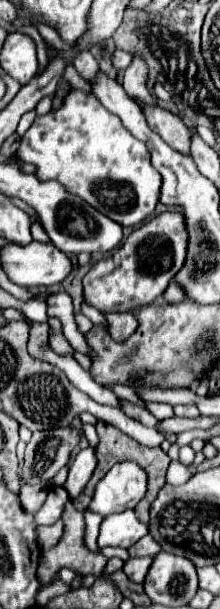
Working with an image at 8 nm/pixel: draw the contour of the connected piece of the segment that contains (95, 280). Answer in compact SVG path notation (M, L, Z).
M160 213L134 229L122 245L100 261L94 261L84 277L84 301L102 313L130 313L154 303L186 259L186 227L180 213Z

